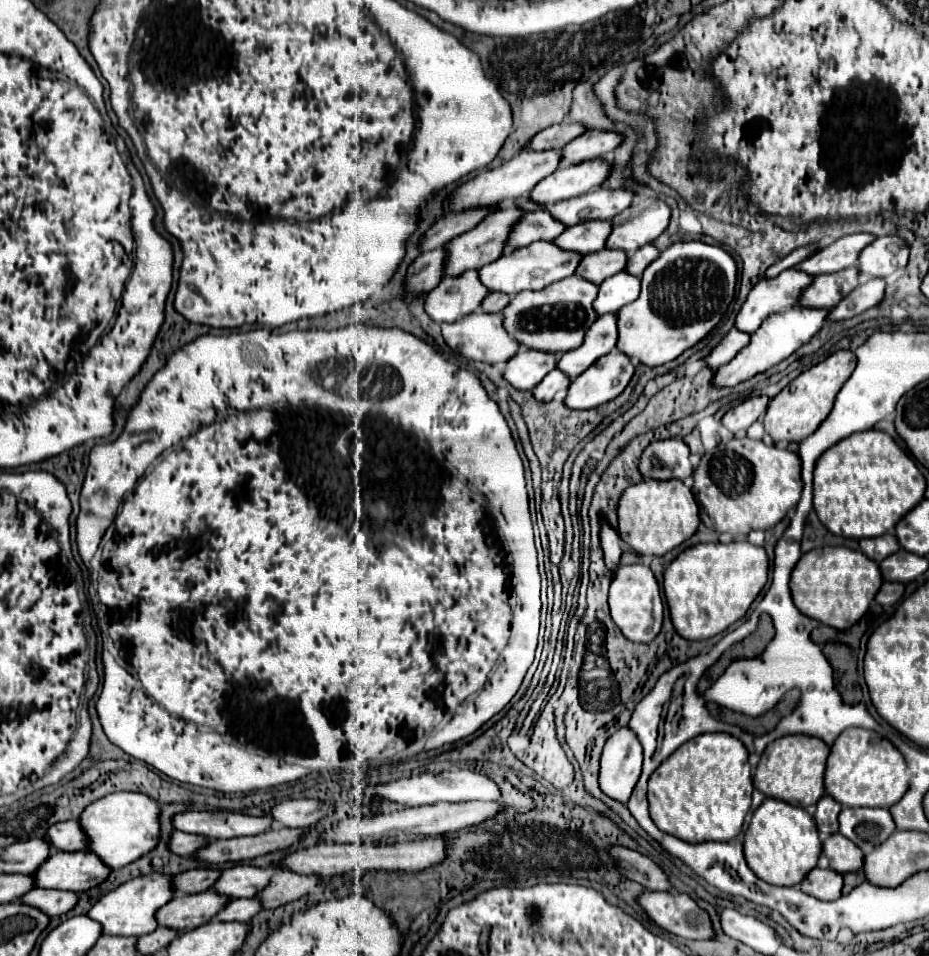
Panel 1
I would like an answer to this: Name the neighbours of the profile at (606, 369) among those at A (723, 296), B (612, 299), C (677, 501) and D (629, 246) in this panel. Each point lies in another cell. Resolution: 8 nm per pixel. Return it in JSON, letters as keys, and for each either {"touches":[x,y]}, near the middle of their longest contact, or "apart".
{"A":{"touches":[624,353]},"B":"apart","C":"apart","D":"apart"}

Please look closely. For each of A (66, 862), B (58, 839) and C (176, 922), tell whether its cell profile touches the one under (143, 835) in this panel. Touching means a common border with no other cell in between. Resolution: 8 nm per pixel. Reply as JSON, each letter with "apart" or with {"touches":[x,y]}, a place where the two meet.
{"A":{"touches":[100,858]},"B":{"touches":[84,832]},"C":"apart"}

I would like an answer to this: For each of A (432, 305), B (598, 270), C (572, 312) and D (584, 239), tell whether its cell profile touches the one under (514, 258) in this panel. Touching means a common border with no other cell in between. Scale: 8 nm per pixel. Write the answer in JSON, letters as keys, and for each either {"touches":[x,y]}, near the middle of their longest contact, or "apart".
{"A":{"touches":[482,282]},"B":{"touches":[578,265]},"C":{"touches":[544,287]},"D":{"touches":[567,250]}}

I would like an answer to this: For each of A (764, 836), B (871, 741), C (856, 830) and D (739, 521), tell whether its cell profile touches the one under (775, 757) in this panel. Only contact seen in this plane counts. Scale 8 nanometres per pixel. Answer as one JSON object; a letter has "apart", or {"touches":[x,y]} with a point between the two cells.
{"A":{"touches":[786,802]},"B":{"touches":[825,769]},"C":"apart","D":"apart"}

